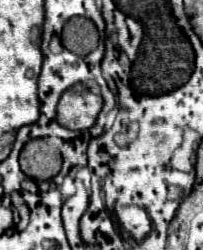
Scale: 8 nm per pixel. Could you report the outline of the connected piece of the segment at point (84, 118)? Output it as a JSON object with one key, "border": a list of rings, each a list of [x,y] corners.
{"border":[[[70,90],[60,96],[56,108],[56,120],[68,130],[88,130],[102,108],[102,96],[96,94],[70,94]]]}

